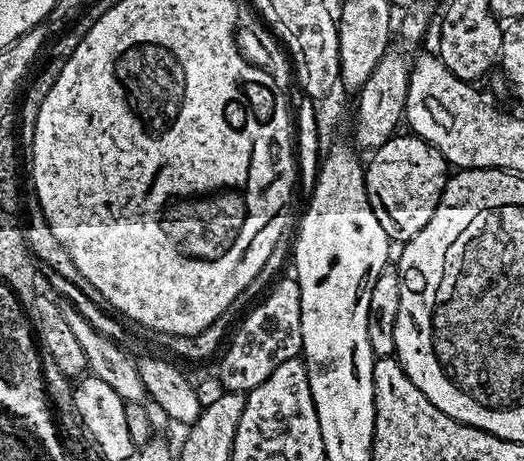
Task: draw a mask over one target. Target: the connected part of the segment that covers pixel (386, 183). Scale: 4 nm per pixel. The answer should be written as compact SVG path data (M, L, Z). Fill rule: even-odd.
M401 132L389 138L387 144L372 151L370 158L373 159L365 166L365 187L371 204L371 212L375 212L375 220L379 220L383 232L387 232L387 236L394 243L410 242L424 228L427 220L435 216L435 208L439 204L442 192L445 191L447 181L446 160L433 145L409 132Z

